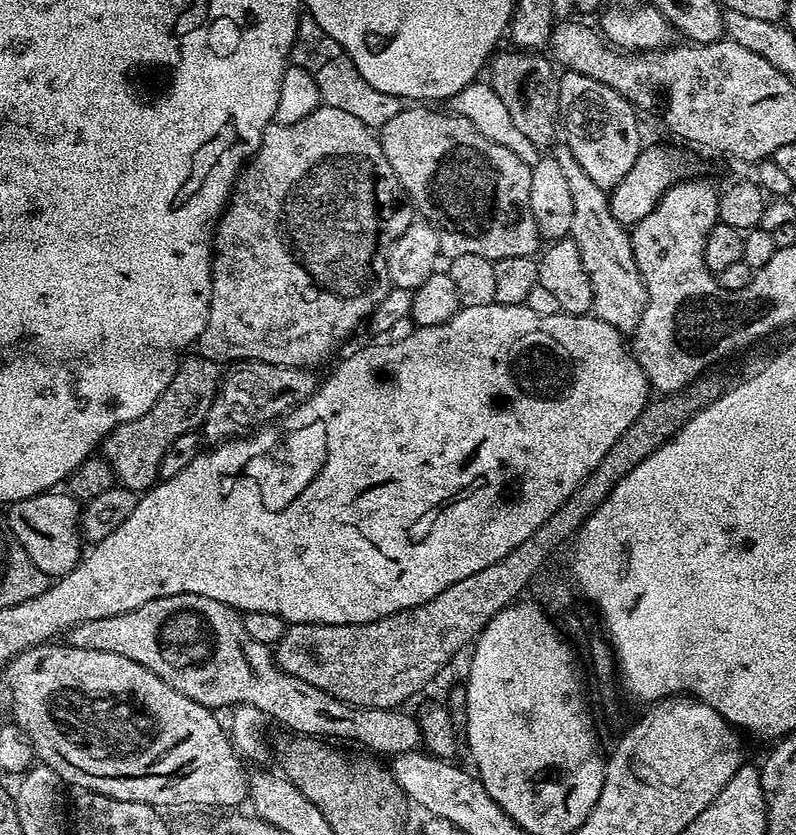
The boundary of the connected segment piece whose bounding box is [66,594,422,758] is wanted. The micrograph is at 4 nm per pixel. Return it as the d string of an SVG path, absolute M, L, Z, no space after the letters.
M174 594L166 598L154 598L154 602L146 602L146 606L138 606L138 610L130 610L126 614L75 624L67 633L66 640L74 648L122 654L122 658L130 658L130 662L138 662L138 666L146 666L146 670L158 674L158 678L178 690L178 694L186 694L186 698L194 698L194 702L207 708L231 710L238 704L254 706L275 723L277 720L285 724L289 728L287 731L292 734L313 738L342 736L346 740L357 740L376 752L386 752L390 758L403 752L415 752L422 744L420 722L415 715L407 716L404 710L395 708L355 708L353 704L344 704L338 698L326 694L318 686L310 686L310 682L302 682L302 678L286 674L276 665L269 645L254 642L254 638L246 634L241 613L222 602L214 602L214 598L202 598L202 594Z

